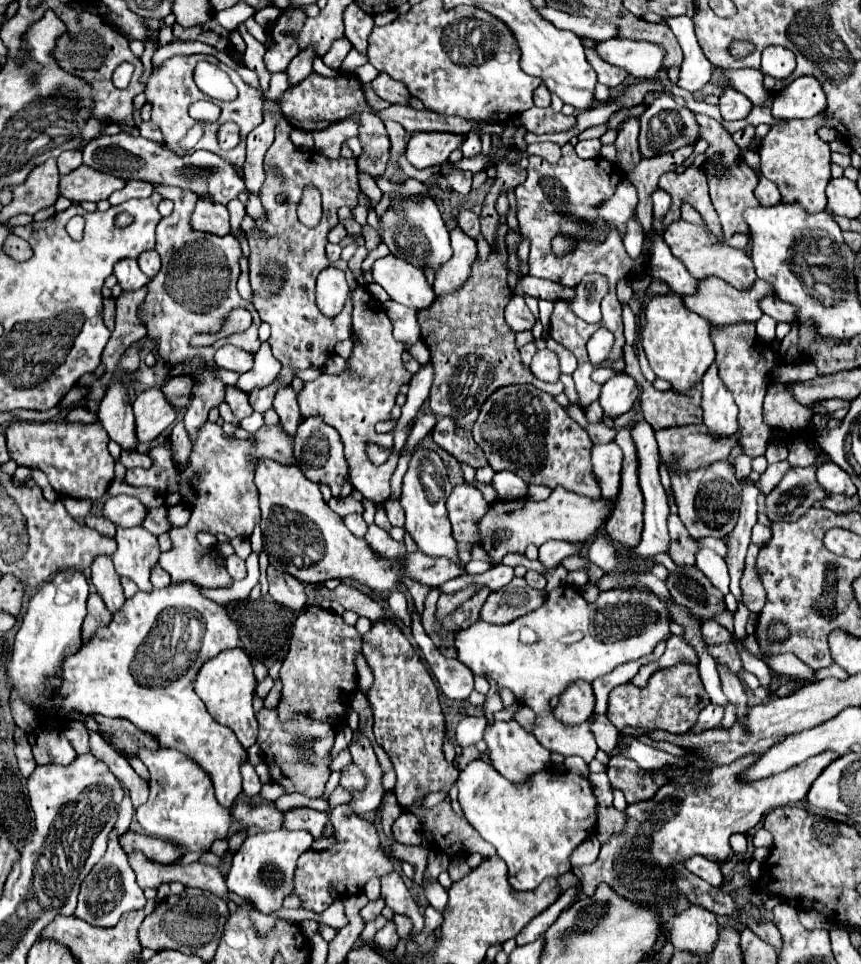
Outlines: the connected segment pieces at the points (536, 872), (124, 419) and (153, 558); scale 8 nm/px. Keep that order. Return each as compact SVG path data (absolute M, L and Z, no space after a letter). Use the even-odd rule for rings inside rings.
M473 760L465 766L465 770L461 770L457 788L459 804L467 822L481 834L483 840L491 842L497 850L497 856L505 860L509 868L509 882L515 890L533 890L545 878L569 872L571 852L597 830L597 796L587 778L571 772L557 772L549 768L533 774L531 780L525 784L513 784L503 778L491 764L483 760Z
M113 382L109 386L105 398L101 400L97 418L103 424L103 428L107 430L109 438L119 442L121 448L135 448L137 446L127 382Z
M135 526L135 528L117 528L115 542L117 550L111 556L115 572L119 576L131 578L141 592L151 592L153 584L149 576L153 566L157 566L161 554L157 538L143 526Z

